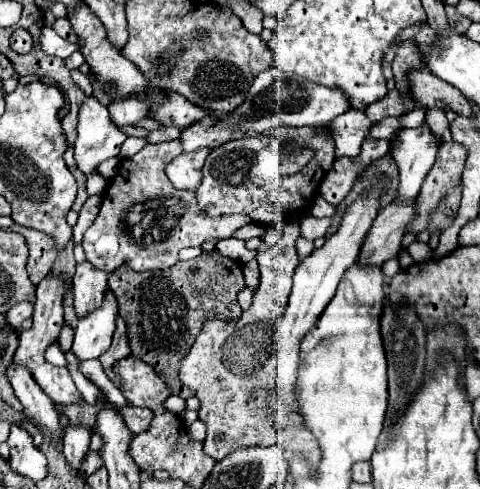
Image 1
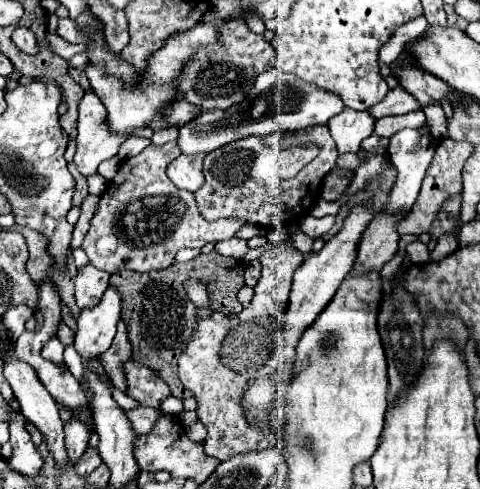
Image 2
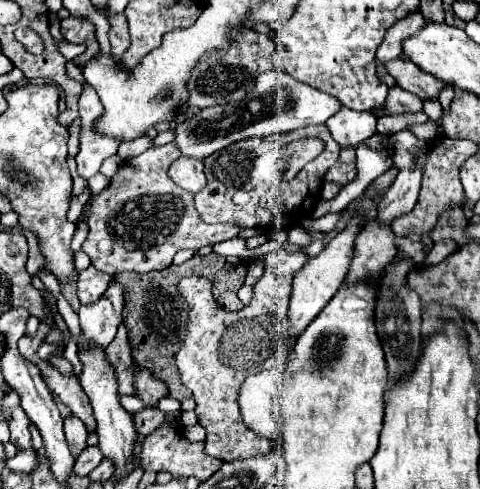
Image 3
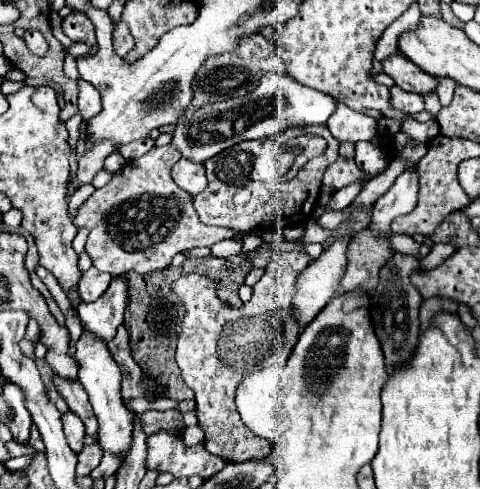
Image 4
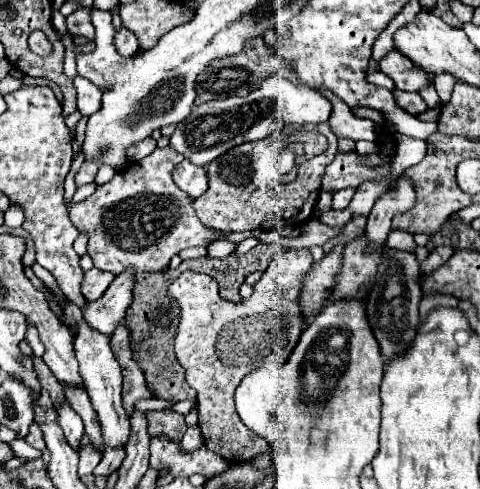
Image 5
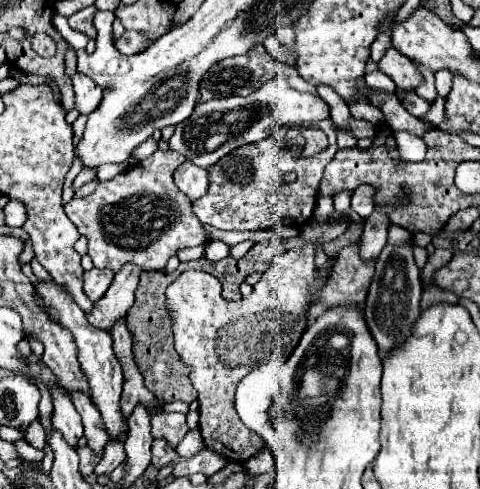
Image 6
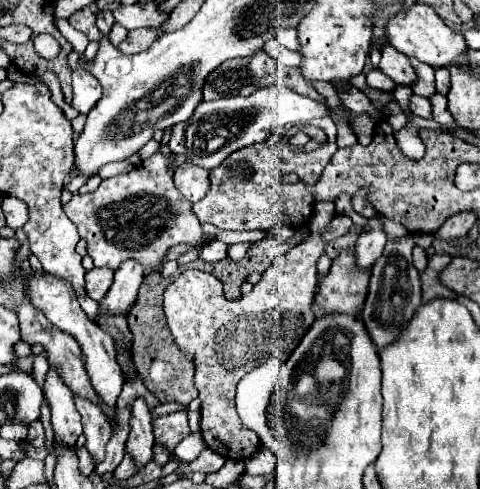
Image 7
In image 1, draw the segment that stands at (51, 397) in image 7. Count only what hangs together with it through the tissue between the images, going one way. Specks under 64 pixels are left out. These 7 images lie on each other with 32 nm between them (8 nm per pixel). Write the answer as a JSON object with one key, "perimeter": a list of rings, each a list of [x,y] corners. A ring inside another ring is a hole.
{"perimeter":[[[68,426],[64,432],[64,456],[66,456],[66,462],[72,464],[74,470],[80,468],[80,462],[84,460],[88,452],[90,436],[92,432],[84,426]]]}

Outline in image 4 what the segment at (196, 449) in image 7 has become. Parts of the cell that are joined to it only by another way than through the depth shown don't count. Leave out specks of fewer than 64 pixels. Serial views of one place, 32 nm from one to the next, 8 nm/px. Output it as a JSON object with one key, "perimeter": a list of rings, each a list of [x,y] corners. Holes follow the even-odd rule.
{"perimeter":[[[190,426],[190,428],[184,430],[182,440],[184,440],[184,446],[188,446],[188,448],[190,448],[190,446],[196,446],[196,444],[202,444],[204,432],[202,432],[200,426]]]}

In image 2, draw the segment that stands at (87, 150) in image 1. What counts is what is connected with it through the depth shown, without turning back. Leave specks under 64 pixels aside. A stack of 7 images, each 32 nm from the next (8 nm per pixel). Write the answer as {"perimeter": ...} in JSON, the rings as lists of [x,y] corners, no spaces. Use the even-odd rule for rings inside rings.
{"perimeter":[[[94,90],[84,92],[78,116],[78,150],[74,162],[82,176],[96,174],[100,162],[118,154],[124,136],[116,136],[104,128],[104,104]]]}

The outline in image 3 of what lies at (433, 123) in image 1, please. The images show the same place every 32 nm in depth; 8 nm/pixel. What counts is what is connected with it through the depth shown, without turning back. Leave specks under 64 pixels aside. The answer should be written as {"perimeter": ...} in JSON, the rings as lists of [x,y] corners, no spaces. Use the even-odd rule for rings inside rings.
{"perimeter":[[[428,100],[428,102],[424,102],[424,112],[428,114],[430,120],[434,120],[434,122],[438,124],[438,134],[442,134],[442,132],[440,132],[440,110],[442,110],[442,106],[440,106],[438,100]]]}

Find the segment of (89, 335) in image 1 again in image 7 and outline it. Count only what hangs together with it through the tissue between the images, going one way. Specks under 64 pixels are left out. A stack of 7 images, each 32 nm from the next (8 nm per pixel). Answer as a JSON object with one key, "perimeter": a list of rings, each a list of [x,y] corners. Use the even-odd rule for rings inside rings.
{"perimeter":[[[126,260],[124,264],[120,264],[114,276],[114,284],[108,290],[108,296],[100,302],[98,316],[104,312],[124,314],[128,306],[136,302],[136,294],[138,294],[138,288],[142,286],[144,274],[146,274],[144,266],[136,260]]]}

